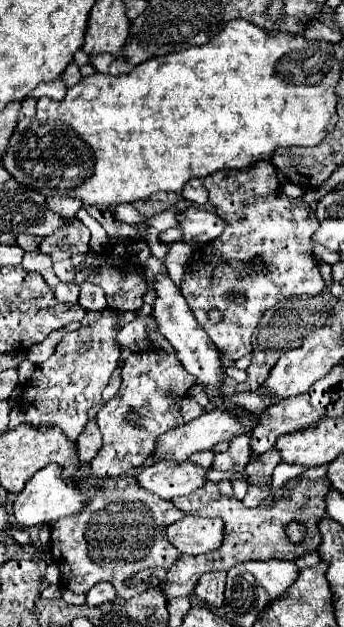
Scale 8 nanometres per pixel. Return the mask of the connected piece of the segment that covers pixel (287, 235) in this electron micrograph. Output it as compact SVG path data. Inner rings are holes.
M270 161L254 163L250 171L218 171L204 179L210 203L228 227L218 239L194 251L212 255L214 261L192 261L182 283L182 293L222 357L234 361L252 351L250 337L266 309L292 295L318 295L324 291L318 261L310 257L310 237L318 229L318 219L316 215L308 215L304 205L296 205L296 201L278 195L276 183L276 167ZM254 255L264 257L268 271L244 273L242 279L236 279L238 271L244 271L244 261ZM236 291L242 293L238 295L242 301L238 301L236 295L230 295ZM212 307L220 309L224 321L212 323L208 313L202 313Z

